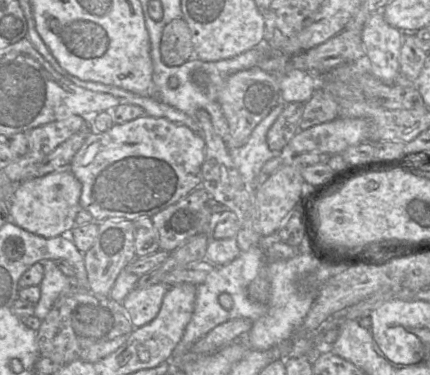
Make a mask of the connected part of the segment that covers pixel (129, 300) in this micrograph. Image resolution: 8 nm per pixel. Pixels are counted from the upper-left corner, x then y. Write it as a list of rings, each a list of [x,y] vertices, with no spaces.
[[[160,282],[144,289],[133,289],[126,296],[122,305],[135,328],[156,318],[169,287],[171,286]]]

